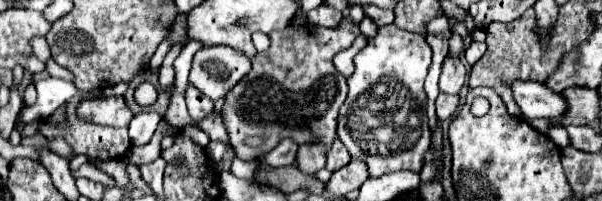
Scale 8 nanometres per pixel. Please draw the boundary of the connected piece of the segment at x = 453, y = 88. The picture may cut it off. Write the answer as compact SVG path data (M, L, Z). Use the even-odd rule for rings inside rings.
M446 58L440 74L440 92L458 94L466 82L466 68L460 58Z

